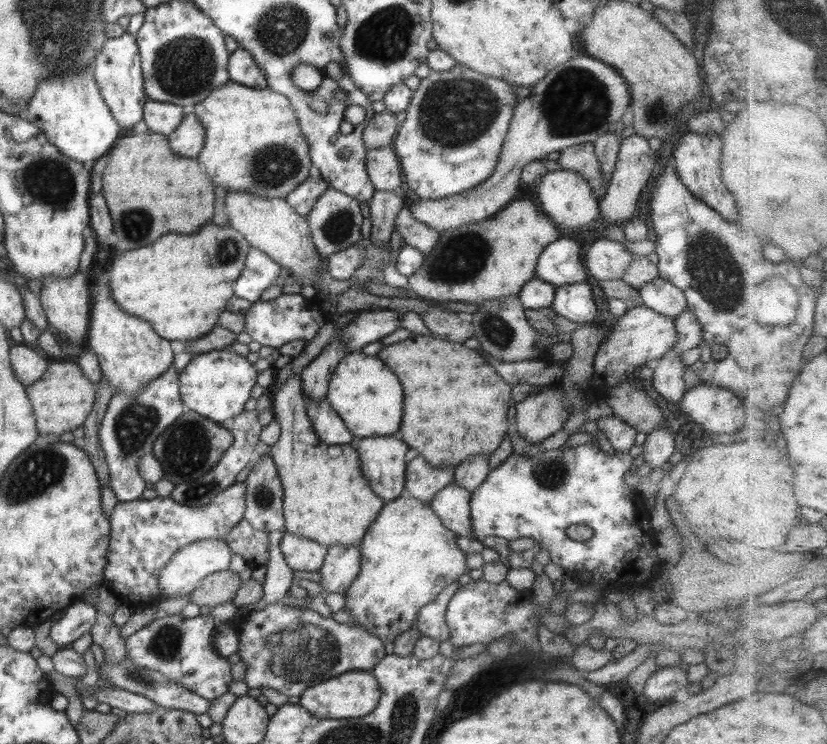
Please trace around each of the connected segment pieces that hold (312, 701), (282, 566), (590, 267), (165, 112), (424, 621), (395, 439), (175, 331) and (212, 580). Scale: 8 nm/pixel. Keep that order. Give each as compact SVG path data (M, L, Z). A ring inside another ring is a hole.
M354 670L307 688L300 695L299 705L309 714L320 719L352 719L371 714L378 706L381 696L380 684L371 671Z
M280 531L268 533L268 538L270 538L270 543L268 543L270 558L265 564L266 577L262 585L263 597L256 603L251 603L246 607L239 608L239 611L233 618L225 621L229 628L234 628L238 621L249 618L251 614L263 610L266 606L277 604L288 596L287 594L292 585L292 579L295 576L293 568L288 566L280 550L280 540L282 540L282 536L284 536L284 533Z
M596 240L583 254L584 266L596 280L618 280L626 273L634 254L612 240Z
M147 99L143 109L143 120L149 132L167 138L184 121L186 112L182 106Z
M458 581L451 586L446 586L446 589L442 590L442 593L438 594L433 602L420 610L418 619L414 623L423 635L440 642L440 644L450 640L450 630L445 615L448 604L458 588L461 588Z
M399 435L366 437L354 443L362 474L372 491L386 503L400 497L405 490L405 456L409 446Z
M208 222L196 234L166 234L140 250L112 254L106 281L114 302L128 314L138 316L152 324L152 328L166 340L193 341L206 336L218 323L221 312L226 311L229 298L234 295L235 280L242 274L250 244L232 226L220 228Z
M230 569L210 574L206 579L202 579L202 584L189 595L190 603L211 608L230 603L242 584L240 576Z

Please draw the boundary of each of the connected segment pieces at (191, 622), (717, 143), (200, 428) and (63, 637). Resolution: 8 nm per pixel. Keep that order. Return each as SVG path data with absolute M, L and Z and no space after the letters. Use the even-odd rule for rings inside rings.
M162 614L151 624L134 632L125 640L127 658L135 666L156 670L166 674L166 678L182 684L202 698L214 700L228 692L232 684L232 664L228 658L217 654L213 646L213 634L216 628L212 616L185 618L182 614L174 616Z
M683 130L681 138L676 141L676 148L673 151L674 166L677 176L682 184L702 202L716 210L722 218L739 223L739 206L736 204L734 195L724 186L721 178L722 140L717 135L700 135L691 131Z
M188 410L154 441L152 454L164 469L164 479L182 484L198 480L200 476L210 472L232 443L233 436L228 425L218 424L200 413Z
M79 600L68 606L60 620L50 628L50 638L58 646L73 644L94 627L99 612L92 606Z

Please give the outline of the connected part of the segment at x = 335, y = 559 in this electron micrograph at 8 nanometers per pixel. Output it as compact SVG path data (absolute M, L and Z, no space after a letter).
M330 546L320 568L320 586L331 594L342 594L354 583L360 572L359 546Z

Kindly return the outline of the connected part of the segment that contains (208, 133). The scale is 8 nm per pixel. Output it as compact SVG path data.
M229 80L188 112L196 116L205 133L206 144L195 160L204 164L204 170L215 186L222 186L227 192L258 194L262 198L285 198L309 177L312 166L309 144L299 128L289 100L270 87L250 88Z

